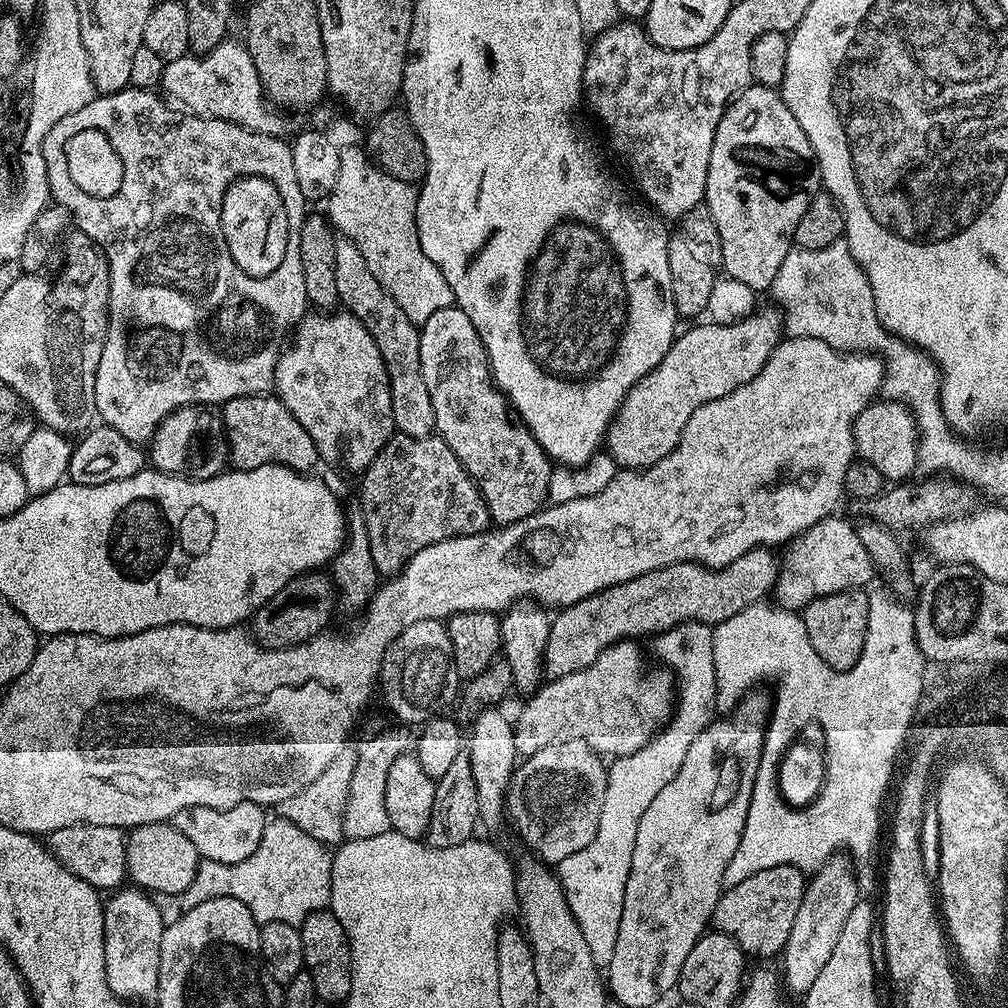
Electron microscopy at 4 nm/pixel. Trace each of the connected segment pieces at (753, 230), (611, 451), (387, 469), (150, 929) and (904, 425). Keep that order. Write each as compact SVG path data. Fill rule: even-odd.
M751 83L743 92L736 95L736 99L728 105L728 109L722 114L718 122L718 130L714 130L714 146L710 150L710 166L706 170L706 190L704 191L704 204L710 210L714 218L714 226L718 226L718 238L722 238L722 258L724 259L722 268L731 279L738 282L746 282L746 286L757 290L771 289L774 282L774 274L778 274L778 266L786 259L786 254L794 247L792 239L794 230L798 230L798 221L802 214L806 214L806 206L810 206L812 199L822 191L822 181L820 179L820 163L810 146L810 138L806 138L806 130L794 118L790 106L786 106L783 95L777 89L768 88L764 84Z
M761 307L737 324L700 322L704 324L677 335L666 358L662 358L662 362L658 362L650 374L643 376L632 387L620 403L616 417L612 419L606 437L606 452L612 457L617 469L639 470L654 466L654 462L662 462L662 458L666 458L666 454L678 446L682 430L686 430L686 422L690 422L690 414L694 414L698 406L706 406L706 402L714 402L714 398L722 398L738 390L738 386L746 386L746 382L750 382L750 378L754 378L754 374L766 366L770 354L785 335L782 313L779 307L771 307Z
M393 434L386 446L382 446L378 458L370 462L361 480L364 481L360 484L358 507L364 515L366 534L370 538L370 558L374 558L374 566L381 577L391 578L402 572L418 550L426 550L426 546L434 542L478 534L489 527L488 507L480 487L439 434L422 438Z
M135 886L113 891L104 905L104 965L106 982L120 1000L155 1001L158 990L160 943L166 927L159 903Z
M877 399L868 404L854 422L854 442L856 456L870 462L883 474L885 481L904 482L917 471L918 442L920 435L916 429L916 417L906 404L896 400Z

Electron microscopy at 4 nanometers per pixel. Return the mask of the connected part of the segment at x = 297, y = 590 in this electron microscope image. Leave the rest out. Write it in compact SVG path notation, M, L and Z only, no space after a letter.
M320 570L295 576L272 600L266 601L250 618L251 635L263 648L290 648L321 635L329 627L328 619L338 608L338 588L331 575Z

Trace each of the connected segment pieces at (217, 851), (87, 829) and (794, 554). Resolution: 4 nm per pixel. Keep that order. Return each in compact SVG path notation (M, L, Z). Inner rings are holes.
M238 802L238 806L229 808L211 808L210 806L190 806L186 810L178 810L171 819L178 834L184 835L194 845L194 850L205 860L233 864L242 862L258 850L258 842L262 842L262 830L266 823L265 805L254 802Z
M89 824L62 826L62 830L48 833L46 847L59 864L66 866L66 870L70 870L70 874L90 882L90 886L94 886L97 890L119 889L128 876L128 863L126 862L128 841L125 829L114 826L90 826Z
M840 514L822 518L822 522L814 522L810 530L795 536L783 552L774 597L779 607L789 610L802 610L818 596L863 589L868 586L864 584L870 583L872 575L878 572L872 555L858 539L853 521L843 520Z

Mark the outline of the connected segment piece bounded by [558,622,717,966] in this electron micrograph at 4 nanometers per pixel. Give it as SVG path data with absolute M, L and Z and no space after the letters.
M679 624L669 632L661 632L651 641L661 665L667 666L678 685L678 695L674 701L672 718L652 737L652 741L642 750L634 754L617 756L607 765L608 785L606 798L602 802L602 814L598 818L598 830L594 834L594 842L578 850L578 854L570 854L570 858L562 858L558 865L558 879L566 902L590 946L590 954L596 957L597 965L606 966L610 958L614 958L614 945L618 942L618 922L622 922L622 906L626 894L626 878L630 874L630 858L634 854L634 838L638 838L638 822L642 822L642 814L656 797L656 792L666 787L666 782L682 770L682 762L690 751L690 746L698 738L706 726L711 724L717 715L716 710L716 675L714 674L714 638L712 628L706 624Z

